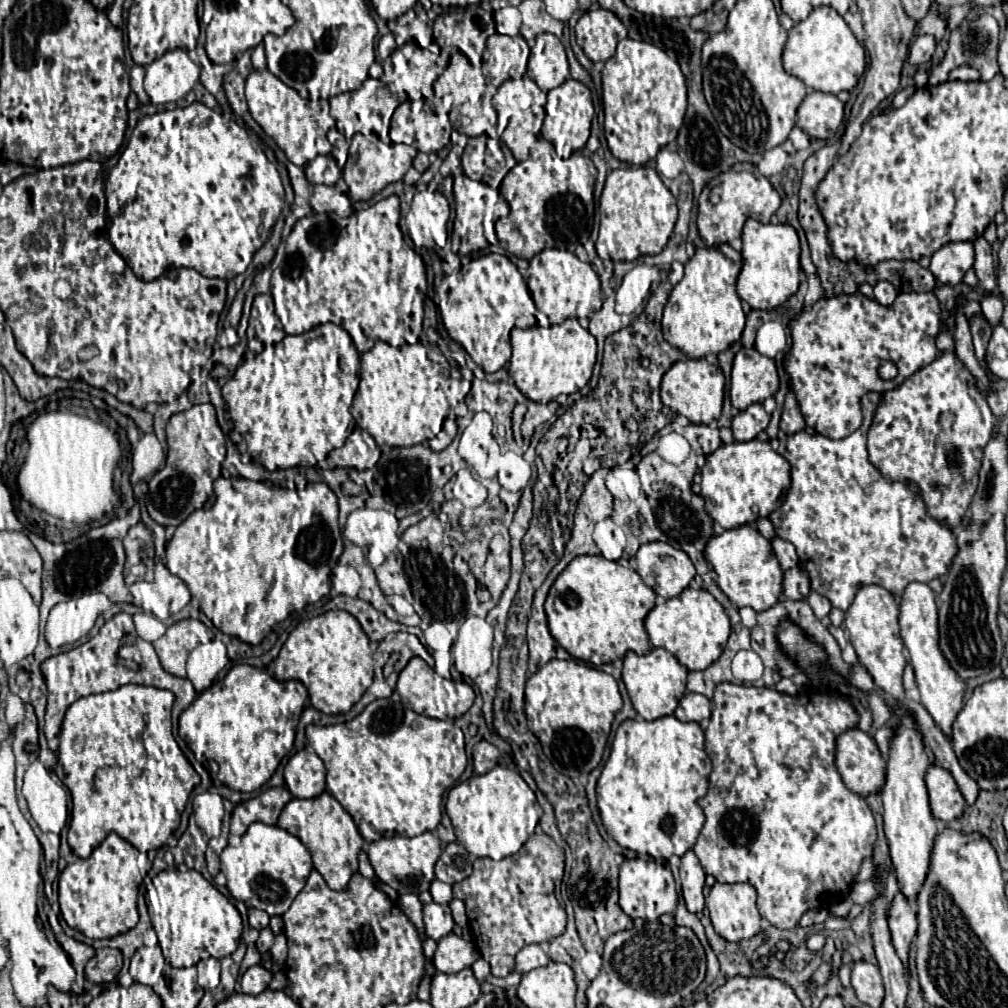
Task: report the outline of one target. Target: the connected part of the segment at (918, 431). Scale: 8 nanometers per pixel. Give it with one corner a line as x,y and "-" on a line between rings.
940,352
926,368
920,368
898,388
882,394
868,430
868,460
886,480
916,484
920,488
928,516
954,530
962,524
962,516
966,516
974,488
978,486
978,464
982,464
982,448
992,436
994,422
996,418
986,404
986,394
978,390
970,370
958,360
954,352

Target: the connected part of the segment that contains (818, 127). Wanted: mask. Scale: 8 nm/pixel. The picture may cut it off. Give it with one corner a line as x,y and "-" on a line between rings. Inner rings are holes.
826,92
806,94
796,112
796,126
808,136
828,140
834,138
838,126
844,120
844,104

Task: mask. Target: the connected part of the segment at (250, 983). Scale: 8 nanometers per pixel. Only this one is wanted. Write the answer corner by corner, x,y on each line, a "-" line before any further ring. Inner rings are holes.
256,964
256,966
250,966
242,974
242,978
240,978
240,990
244,994
260,994
260,992
264,992
268,988
270,980
272,980
272,974
264,966

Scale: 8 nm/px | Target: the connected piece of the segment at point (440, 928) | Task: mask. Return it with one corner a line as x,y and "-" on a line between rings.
426,904
424,906
424,932
432,940
440,940
442,936
450,934
454,926
450,908
446,904

